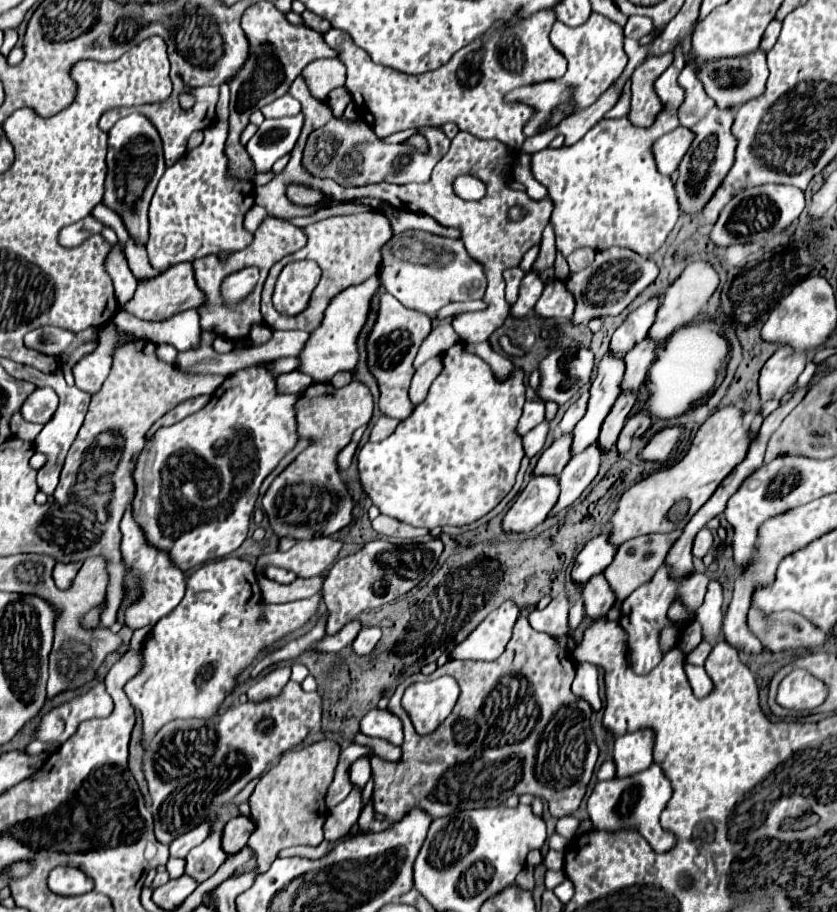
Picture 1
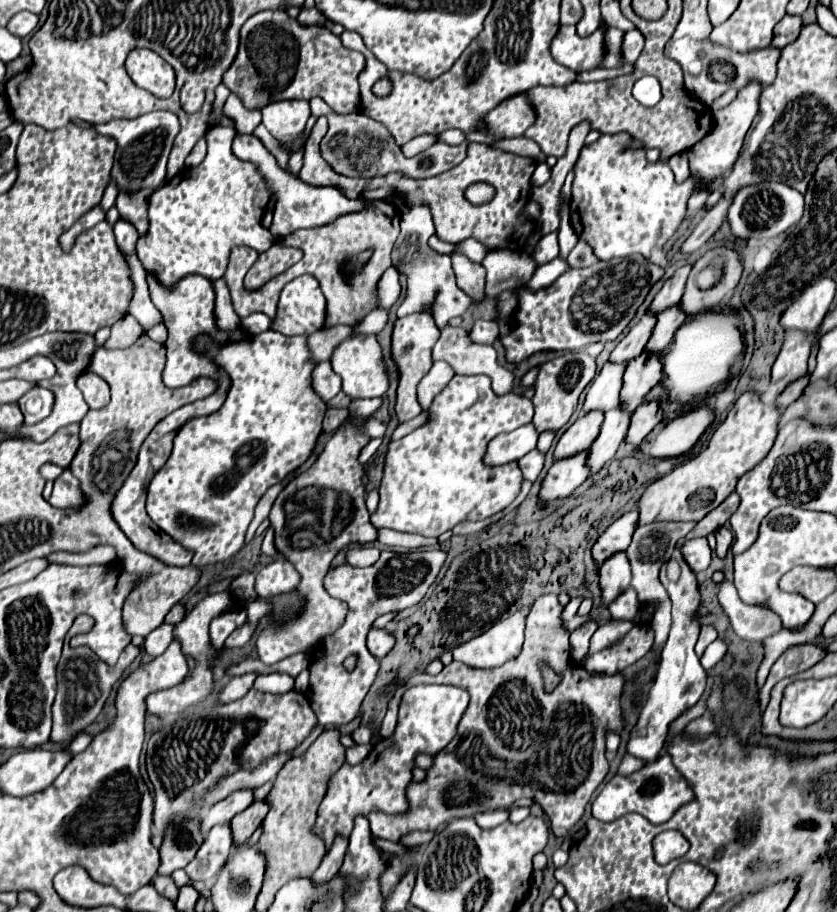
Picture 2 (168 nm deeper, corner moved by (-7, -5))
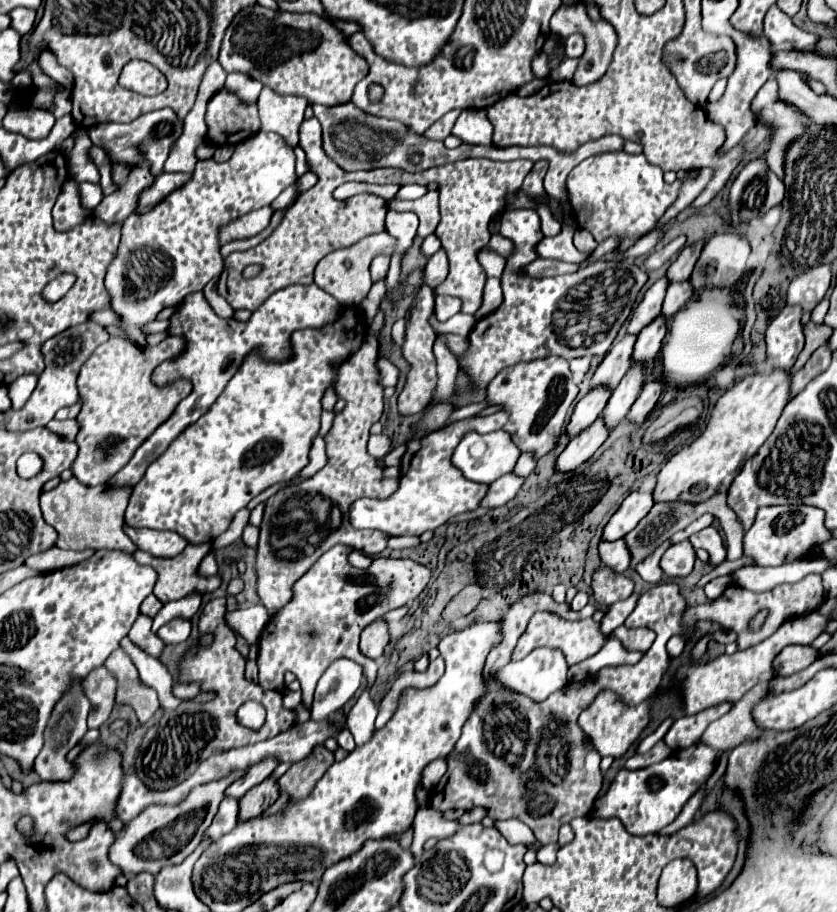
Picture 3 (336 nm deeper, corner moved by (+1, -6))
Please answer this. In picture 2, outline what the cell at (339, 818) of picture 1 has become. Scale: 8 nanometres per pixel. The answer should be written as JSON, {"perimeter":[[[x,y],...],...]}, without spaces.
{"perimeter":[[[334,840],[330,852],[324,856],[320,868],[318,868],[318,870],[314,872],[314,876],[312,876],[312,882],[314,882],[316,886],[330,882],[330,880],[338,874],[340,864],[342,864],[342,860],[344,860],[346,848],[348,848],[348,840]]]}

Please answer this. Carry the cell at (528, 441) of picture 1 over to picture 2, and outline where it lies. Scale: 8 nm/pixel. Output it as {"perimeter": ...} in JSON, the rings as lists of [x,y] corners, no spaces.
{"perimeter":[[[532,450],[532,452],[528,452],[528,456],[520,458],[518,464],[520,464],[520,470],[522,470],[522,478],[528,480],[528,482],[534,482],[538,478],[540,470],[542,470],[544,456],[538,450]]]}

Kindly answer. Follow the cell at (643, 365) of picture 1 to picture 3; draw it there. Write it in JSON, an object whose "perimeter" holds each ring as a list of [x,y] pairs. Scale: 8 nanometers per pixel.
{"perimeter":[[[682,281],[682,283],[672,283],[672,285],[668,285],[666,299],[664,299],[664,305],[662,305],[660,315],[662,315],[664,319],[670,319],[672,315],[676,315],[676,313],[688,303],[688,299],[690,299],[692,295],[694,295],[694,291],[692,291],[690,281]]]}

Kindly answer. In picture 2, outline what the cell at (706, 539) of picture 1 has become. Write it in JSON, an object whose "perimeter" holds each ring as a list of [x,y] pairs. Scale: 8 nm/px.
{"perimeter":[[[692,538],[692,540],[686,540],[682,546],[682,558],[686,560],[692,572],[706,570],[710,564],[710,556],[712,556],[712,550],[706,538]]]}

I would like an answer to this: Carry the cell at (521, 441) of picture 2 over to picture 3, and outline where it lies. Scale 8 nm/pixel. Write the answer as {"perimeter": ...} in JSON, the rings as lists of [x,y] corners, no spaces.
{"perimeter":[[[500,429],[500,431],[486,433],[486,435],[478,435],[478,433],[464,435],[464,439],[460,441],[460,445],[454,451],[452,463],[464,473],[466,479],[490,485],[498,477],[510,473],[514,469],[518,457],[520,457],[520,449],[516,449],[516,445],[512,441],[512,435],[504,429]]]}

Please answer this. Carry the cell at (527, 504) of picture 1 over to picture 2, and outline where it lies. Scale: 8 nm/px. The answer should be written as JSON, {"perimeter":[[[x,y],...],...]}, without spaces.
{"perimeter":[[[590,448],[574,456],[556,460],[542,482],[540,500],[546,502],[546,500],[570,496],[588,478],[588,466],[586,466],[588,454],[590,454]]]}

